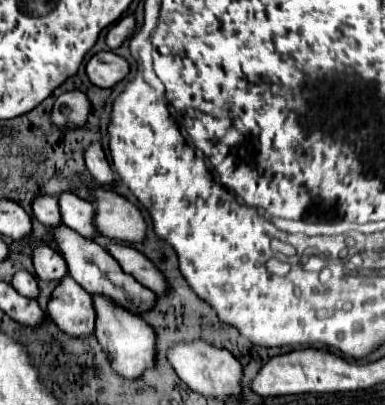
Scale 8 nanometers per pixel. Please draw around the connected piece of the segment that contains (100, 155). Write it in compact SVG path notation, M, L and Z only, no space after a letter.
M91 144L85 152L85 164L89 174L101 184L101 186L111 186L115 182L115 172L105 156L105 150L101 148L101 144Z

